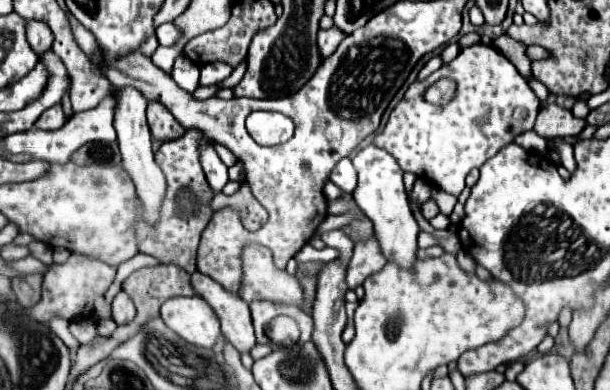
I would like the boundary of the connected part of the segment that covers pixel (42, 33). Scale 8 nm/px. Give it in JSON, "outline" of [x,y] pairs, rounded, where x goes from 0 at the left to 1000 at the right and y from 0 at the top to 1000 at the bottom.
{"outline":[[[48,54],[48,64],[44,64],[44,105],[48,105],[51,126],[61,141],[70,141],[87,115],[87,85],[84,85],[84,74],[74,59]]]}

